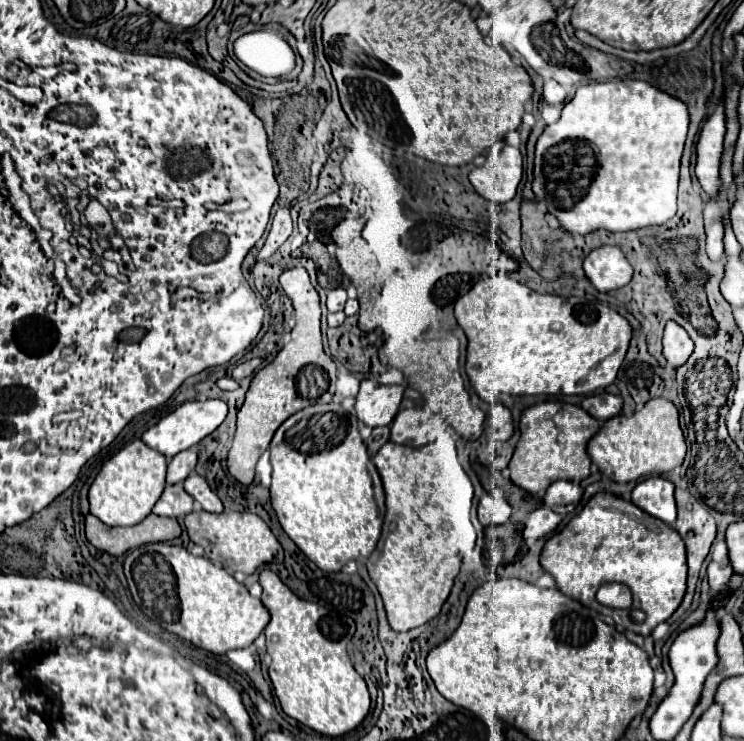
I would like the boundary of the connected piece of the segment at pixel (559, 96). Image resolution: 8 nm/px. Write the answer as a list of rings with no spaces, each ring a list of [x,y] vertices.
[[[549,79],[549,81],[543,83],[543,101],[545,103],[551,103],[551,105],[563,103],[565,97],[567,97],[567,93],[565,93],[565,89],[557,81]]]

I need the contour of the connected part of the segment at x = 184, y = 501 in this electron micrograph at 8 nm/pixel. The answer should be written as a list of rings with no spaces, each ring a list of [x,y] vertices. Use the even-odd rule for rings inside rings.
[[[177,483],[177,485],[167,485],[165,487],[163,495],[159,497],[159,501],[153,507],[153,513],[178,519],[181,527],[185,528],[183,520],[191,509],[193,509],[193,499],[189,499],[183,485]]]

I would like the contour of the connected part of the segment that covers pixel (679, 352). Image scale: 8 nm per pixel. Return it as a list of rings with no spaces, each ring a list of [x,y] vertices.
[[[667,321],[665,331],[663,331],[663,355],[665,355],[665,359],[673,367],[679,367],[689,359],[691,353],[693,353],[693,341],[687,335],[687,331],[681,325],[677,325],[675,321]]]

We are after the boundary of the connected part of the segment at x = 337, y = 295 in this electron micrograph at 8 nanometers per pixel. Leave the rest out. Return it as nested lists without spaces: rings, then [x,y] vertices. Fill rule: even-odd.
[[[337,287],[327,293],[327,309],[329,311],[343,311],[347,301],[347,291],[343,287]]]

